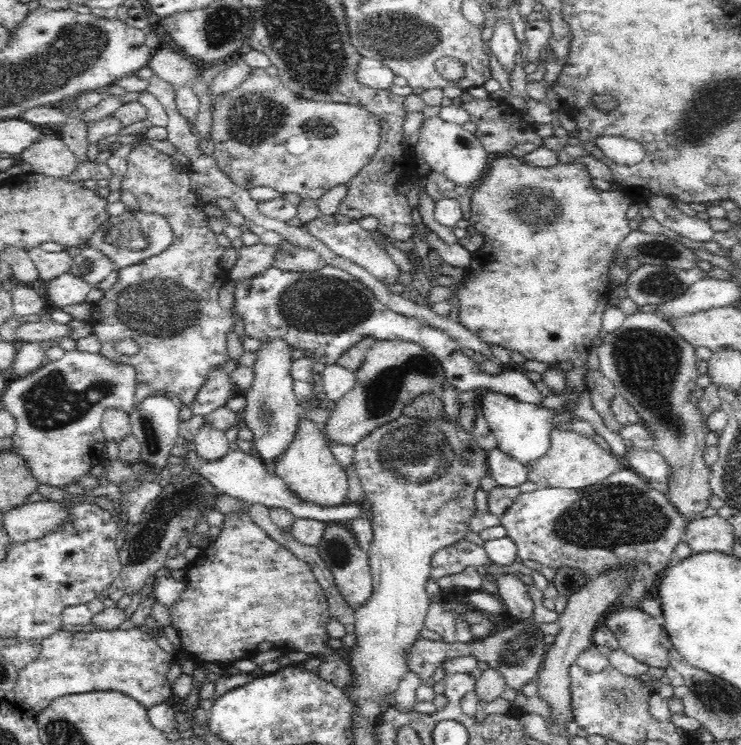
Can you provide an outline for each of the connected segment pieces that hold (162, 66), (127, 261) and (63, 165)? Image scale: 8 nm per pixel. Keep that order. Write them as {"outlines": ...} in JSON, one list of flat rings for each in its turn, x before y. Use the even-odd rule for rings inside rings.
{"outlines":[[[160,45,146,64,161,80,175,87,188,87,201,77,196,65,169,45]],[[127,211,120,216,108,218,108,221,96,230,87,244,91,247,98,247,102,253,114,261,116,270,120,270,132,264,140,264,146,258,162,254,172,244,174,237,174,231,167,218,142,211]],[[43,134,40,143,28,148,17,159,30,164,34,173,60,179,68,177,79,165,79,160,61,138,52,134]]]}

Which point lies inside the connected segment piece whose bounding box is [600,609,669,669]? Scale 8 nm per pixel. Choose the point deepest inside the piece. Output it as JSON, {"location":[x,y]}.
{"location":[638,634]}

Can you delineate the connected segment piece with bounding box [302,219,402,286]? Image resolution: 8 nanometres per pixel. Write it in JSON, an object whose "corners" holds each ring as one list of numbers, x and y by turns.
{"corners":[[317,219,310,223,302,224,302,227,310,235,322,241,332,252,366,268,370,274,388,286,395,284,399,274,402,273,402,270,397,268,387,252,374,241,371,232,361,228,356,220,348,222,348,224,338,223,336,226,332,226,322,219]]}

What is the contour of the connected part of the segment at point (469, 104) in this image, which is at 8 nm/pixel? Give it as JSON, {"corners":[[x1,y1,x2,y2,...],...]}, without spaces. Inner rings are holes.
{"corners":[[463,91,462,96,454,98,452,103,470,114,470,122,478,127,478,130,473,134,480,140,486,153,490,154,491,157,506,153,512,150,514,146,526,142,532,142,537,148,542,147,543,140,538,136,534,124,526,123,521,117,522,113,510,106,505,100,490,97,486,100,478,100,478,98]]}

